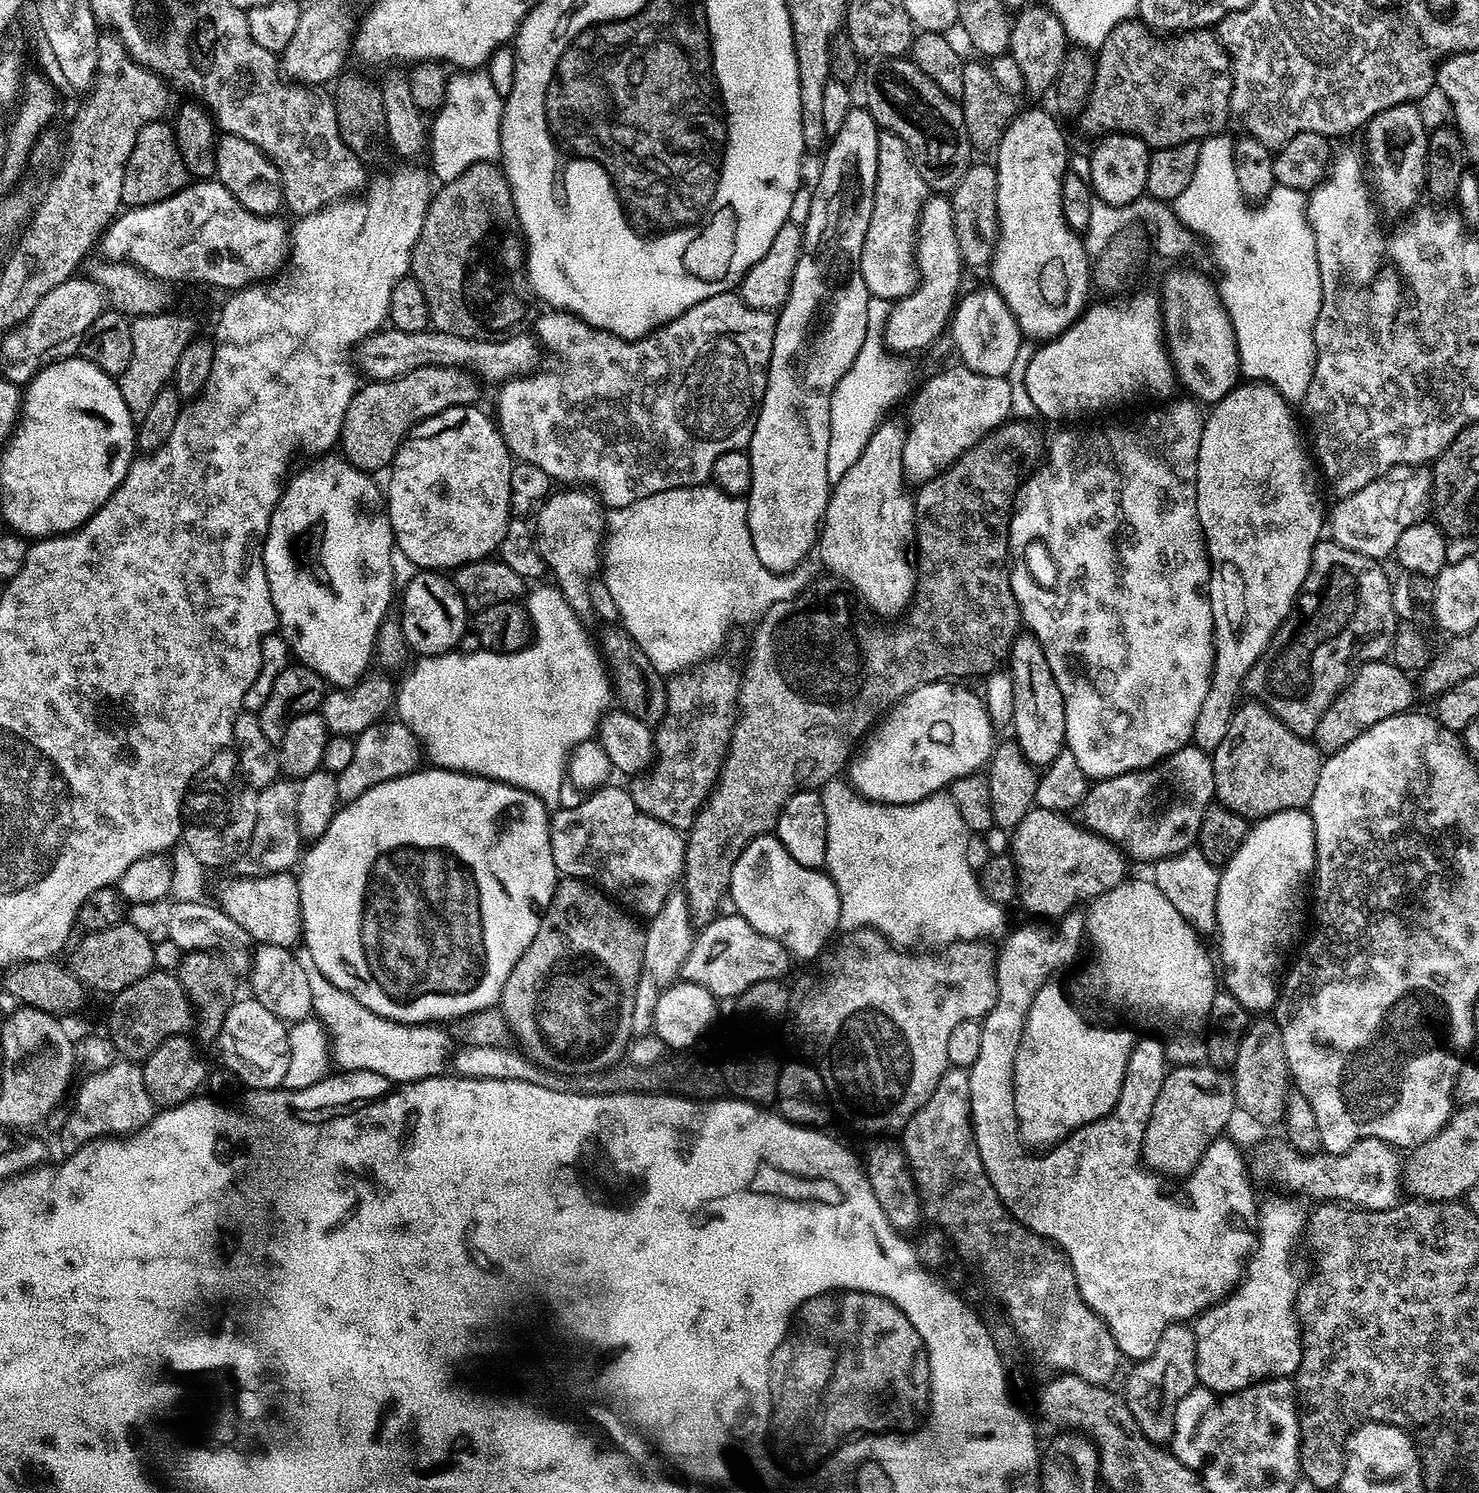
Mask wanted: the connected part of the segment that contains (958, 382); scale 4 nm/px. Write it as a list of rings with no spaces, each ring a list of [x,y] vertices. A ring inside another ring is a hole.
[[[955,366],[932,376],[911,397],[912,409],[904,434],[904,475],[919,486],[945,472],[966,450],[1011,417],[1011,392],[1003,376],[968,376],[968,368]]]

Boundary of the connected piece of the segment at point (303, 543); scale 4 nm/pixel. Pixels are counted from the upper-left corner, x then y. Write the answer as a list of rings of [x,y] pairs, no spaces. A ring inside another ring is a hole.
[[[316,458],[311,461],[309,468],[297,471],[284,485],[284,491],[280,494],[280,501],[270,518],[268,536],[264,539],[264,569],[270,586],[270,598],[274,602],[274,610],[278,621],[279,635],[288,643],[288,651],[299,663],[305,664],[310,670],[314,670],[332,688],[351,688],[365,679],[369,671],[368,663],[374,660],[376,647],[376,631],[380,624],[389,615],[388,603],[392,600],[392,552],[394,556],[394,541],[392,539],[392,527],[388,521],[386,511],[386,496],[375,484],[369,473],[358,470],[349,460],[337,458]]]

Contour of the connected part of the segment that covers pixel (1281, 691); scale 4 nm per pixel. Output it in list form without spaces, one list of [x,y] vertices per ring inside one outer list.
[[[1322,538],[1316,543],[1312,551],[1312,565],[1300,593],[1296,595],[1292,611],[1272,635],[1272,641],[1258,662],[1250,666],[1244,679],[1243,691],[1247,695],[1249,692],[1252,695],[1249,697],[1255,703],[1263,708],[1271,704],[1302,704],[1306,694],[1306,674],[1318,650],[1342,634],[1346,638],[1348,654],[1352,652],[1354,644],[1358,644],[1362,638],[1366,640],[1366,632],[1352,634],[1352,640],[1348,640],[1350,626],[1360,614],[1360,604],[1364,600],[1366,588],[1362,586],[1362,576],[1366,574],[1366,557],[1366,554],[1358,554],[1331,538]]]

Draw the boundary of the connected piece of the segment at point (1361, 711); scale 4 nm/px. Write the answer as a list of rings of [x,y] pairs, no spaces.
[[[1387,659],[1372,660],[1368,664],[1360,665],[1322,714],[1314,737],[1316,747],[1324,754],[1337,752],[1342,750],[1342,746],[1354,742],[1358,734],[1370,730],[1370,726],[1399,712],[1409,711],[1413,707],[1412,688],[1414,692],[1413,677]]]

